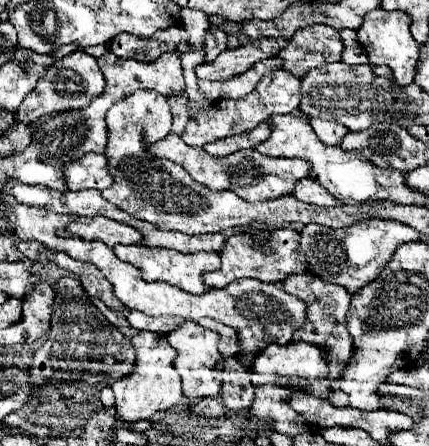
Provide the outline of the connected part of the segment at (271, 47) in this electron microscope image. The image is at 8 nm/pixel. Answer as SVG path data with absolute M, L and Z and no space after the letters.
M260 38L242 44L236 50L224 50L214 62L196 66L196 76L202 80L228 80L232 76L244 74L258 60L276 56L288 40L284 38Z

